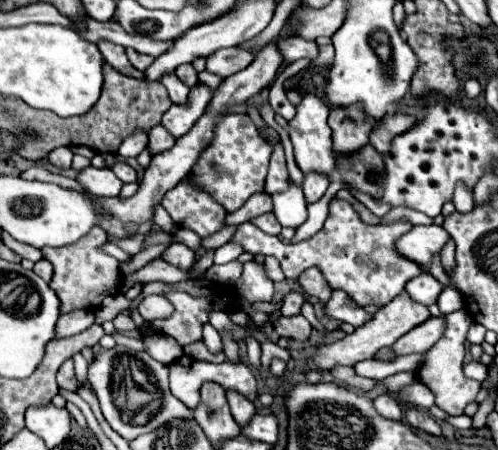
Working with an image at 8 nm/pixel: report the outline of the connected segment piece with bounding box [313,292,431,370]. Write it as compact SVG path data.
M401 292L399 296L395 296L387 306L379 308L371 320L367 320L363 326L357 326L355 332L347 334L343 340L337 340L333 342L331 346L323 346L323 348L317 348L317 354L313 358L315 366L321 368L321 370L331 370L335 364L343 364L343 366L353 366L355 362L359 360L367 360L367 358L373 358L373 354L379 350L379 348L385 348L385 346L393 346L395 340L399 340L403 334L407 334L411 328L419 326L421 322L425 322L429 318L429 310L427 306L415 302L407 292Z

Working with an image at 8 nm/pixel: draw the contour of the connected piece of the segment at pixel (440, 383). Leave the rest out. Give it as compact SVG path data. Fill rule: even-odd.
M457 310L447 314L447 328L445 334L441 336L441 340L429 350L425 364L417 370L417 378L419 382L423 382L433 394L435 394L435 404L449 412L451 416L459 416L463 414L463 408L469 402L475 402L479 390L481 390L481 382L469 380L463 376L461 368L463 368L463 356L465 356L465 336L467 330L471 326L471 316L465 310Z

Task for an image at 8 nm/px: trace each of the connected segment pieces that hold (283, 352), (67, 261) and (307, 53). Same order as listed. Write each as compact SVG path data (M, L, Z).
M265 342L261 344L261 370L267 374L269 372L269 364L273 358L280 358L281 360L291 359L290 352L287 349L280 348L277 344L272 342Z
M93 228L85 238L75 244L61 246L61 248L43 248L43 258L49 260L55 268L53 280L49 286L61 300L61 312L73 310L95 310L107 296L117 294L121 284L121 270L119 262L113 256L107 256L99 250L99 244L107 242L107 234L103 228Z
M291 36L289 40L281 40L281 56L285 56L287 62L295 62L301 58L313 60L317 56L317 44Z

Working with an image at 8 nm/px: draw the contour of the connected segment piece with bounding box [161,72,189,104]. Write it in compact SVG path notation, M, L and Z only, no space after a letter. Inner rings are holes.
M167 72L167 76L161 78L161 84L167 88L169 98L171 98L173 102L183 104L183 102L187 100L187 92L189 92L189 88L187 88L179 78L177 78L175 72Z

